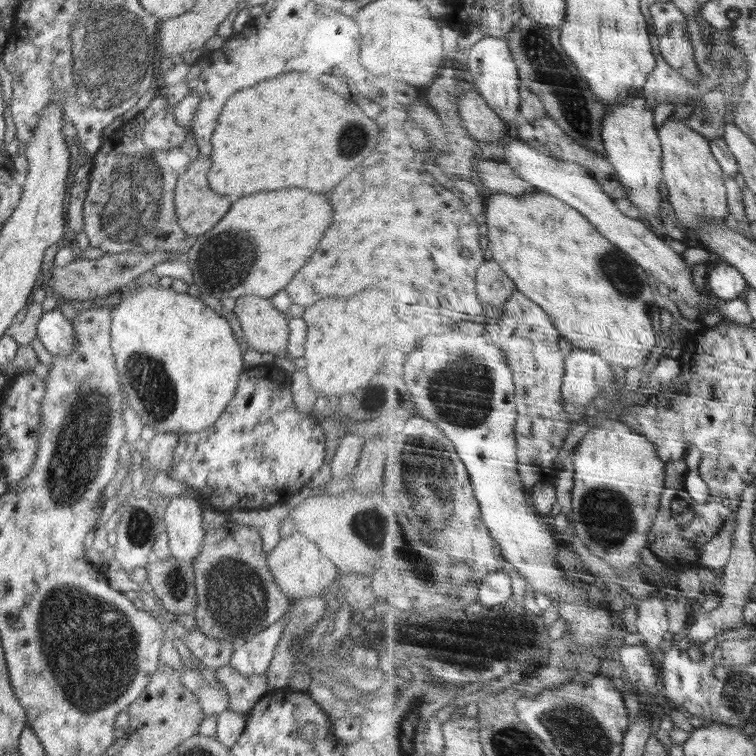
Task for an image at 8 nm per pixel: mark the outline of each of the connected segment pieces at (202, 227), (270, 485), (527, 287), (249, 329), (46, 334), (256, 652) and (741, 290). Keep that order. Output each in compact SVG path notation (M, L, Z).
M193 159L184 174L181 174L177 180L177 186L174 193L175 211L180 228L189 235L206 234L210 228L214 228L220 218L230 210L230 200L228 196L220 196L208 188L208 170L210 170L210 160Z
M261 363L255 367L247 367L240 375L236 395L228 403L224 412L220 414L219 419L200 432L180 433L178 442L173 454L173 466L169 472L169 476L177 482L182 482L194 488L201 496L202 502L209 504L211 507L221 511L244 511L250 509L264 509L278 504L279 500L293 497L311 480L314 473L319 472L320 467L326 456L324 433L319 425L319 419L310 414L301 413L294 404L291 391L290 373L283 371L276 363Z
M546 191L525 195L487 193L488 202L482 218L488 232L489 249L502 269L517 284L518 290L541 304L555 325L574 348L583 347L600 353L612 366L636 368L646 363L658 346L652 306L656 302L648 272L623 248L614 244L577 208Z
M256 295L238 297L233 311L249 346L275 356L286 354L289 328L284 313L272 305L271 299Z
M60 309L42 313L37 326L37 337L52 355L66 356L74 348L76 337L71 321L67 320Z
M287 614L280 620L273 622L250 639L238 643L231 654L232 668L244 676L265 674L273 659L274 649L281 641L283 628L288 621Z
M715 261L709 274L709 286L711 292L723 301L743 298L751 287L747 276L736 266L721 261Z

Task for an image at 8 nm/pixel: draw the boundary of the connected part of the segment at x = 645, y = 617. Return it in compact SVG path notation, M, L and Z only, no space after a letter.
M653 594L634 600L639 608L639 619L635 625L639 628L645 644L652 654L664 653L668 645L664 641L664 636L668 634L671 627L665 599L660 600L659 596Z

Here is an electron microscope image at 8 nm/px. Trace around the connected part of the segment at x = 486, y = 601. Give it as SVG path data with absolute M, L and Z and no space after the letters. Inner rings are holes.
M507 567L488 575L479 590L484 606L498 606L514 598L512 570Z

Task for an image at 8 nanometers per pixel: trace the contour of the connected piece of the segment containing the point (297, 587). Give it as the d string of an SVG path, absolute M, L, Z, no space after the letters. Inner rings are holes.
M293 533L269 552L267 565L275 578L276 584L289 600L296 601L312 595L325 595L325 588L330 586L339 576L339 568L306 536Z

